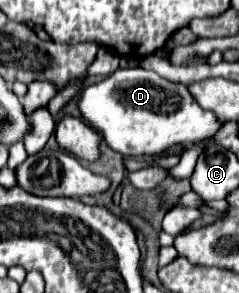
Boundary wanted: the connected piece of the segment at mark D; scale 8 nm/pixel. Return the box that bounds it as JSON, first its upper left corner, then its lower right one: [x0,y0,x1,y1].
[76,67,220,157]

